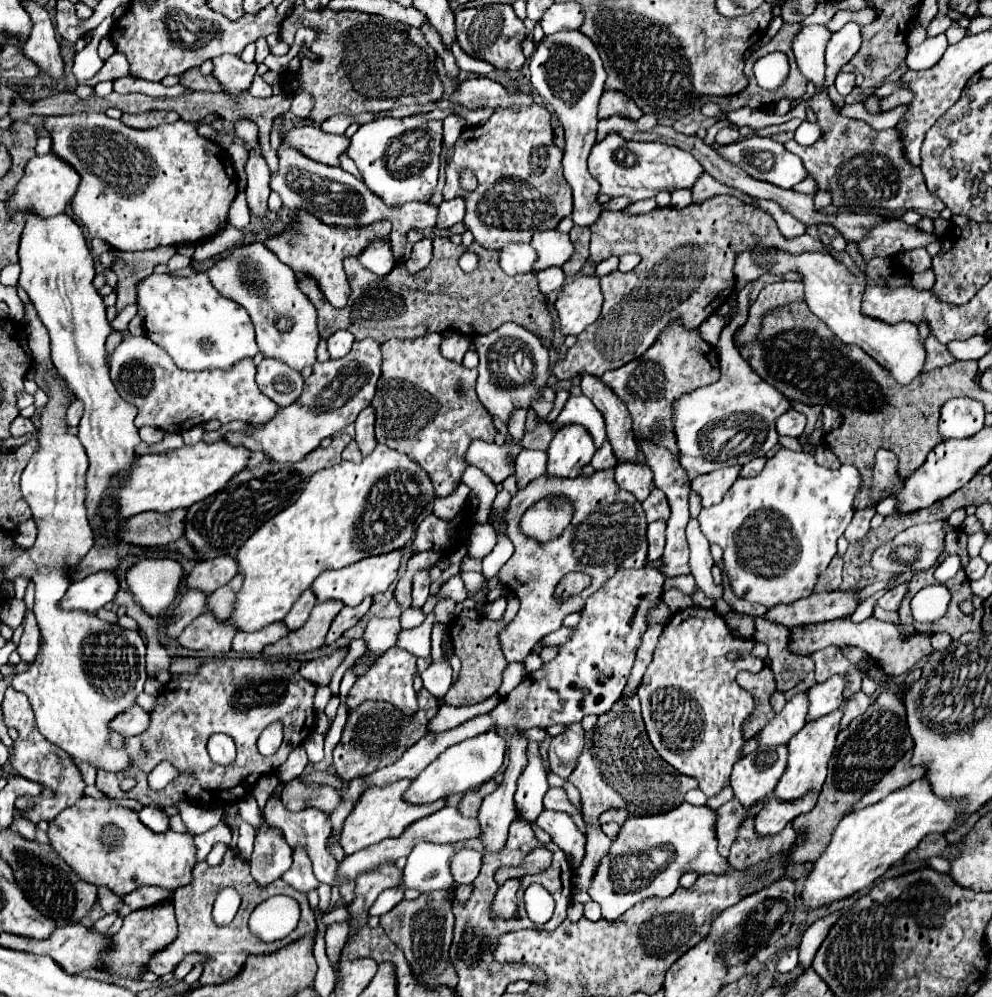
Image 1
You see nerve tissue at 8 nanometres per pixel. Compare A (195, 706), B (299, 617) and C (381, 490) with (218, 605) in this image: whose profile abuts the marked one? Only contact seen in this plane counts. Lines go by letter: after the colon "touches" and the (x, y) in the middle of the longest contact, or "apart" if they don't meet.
A: apart
B: apart
C: touches (235, 596)

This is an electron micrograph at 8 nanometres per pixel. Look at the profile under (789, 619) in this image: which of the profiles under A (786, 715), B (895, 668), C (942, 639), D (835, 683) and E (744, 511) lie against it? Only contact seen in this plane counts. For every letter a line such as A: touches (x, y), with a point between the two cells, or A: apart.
A: apart
B: touches (819, 622)
C: apart
D: apart
E: touches (791, 602)

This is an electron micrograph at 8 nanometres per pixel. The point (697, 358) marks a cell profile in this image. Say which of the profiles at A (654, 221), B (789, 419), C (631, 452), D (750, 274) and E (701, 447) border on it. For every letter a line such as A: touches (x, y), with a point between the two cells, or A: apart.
A: touches (652, 344)
B: apart
C: touches (620, 401)
D: apart
E: touches (690, 392)

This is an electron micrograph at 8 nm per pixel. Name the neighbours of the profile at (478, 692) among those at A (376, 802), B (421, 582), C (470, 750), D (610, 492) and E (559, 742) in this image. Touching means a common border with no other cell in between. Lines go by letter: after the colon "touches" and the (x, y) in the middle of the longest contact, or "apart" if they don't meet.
A: apart
B: apart
C: apart
D: touches (505, 625)
E: apart

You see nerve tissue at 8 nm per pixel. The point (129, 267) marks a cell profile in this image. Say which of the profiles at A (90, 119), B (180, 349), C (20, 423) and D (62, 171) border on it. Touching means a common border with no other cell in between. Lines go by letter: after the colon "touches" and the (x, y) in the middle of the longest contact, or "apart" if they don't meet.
A: touches (145, 250)
B: touches (139, 283)
C: apart
D: apart

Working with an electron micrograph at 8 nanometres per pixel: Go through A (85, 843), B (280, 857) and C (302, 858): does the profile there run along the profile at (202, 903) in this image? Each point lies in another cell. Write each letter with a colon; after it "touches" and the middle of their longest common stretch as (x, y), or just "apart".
A: touches (190, 882)
B: touches (257, 881)
C: touches (292, 886)

